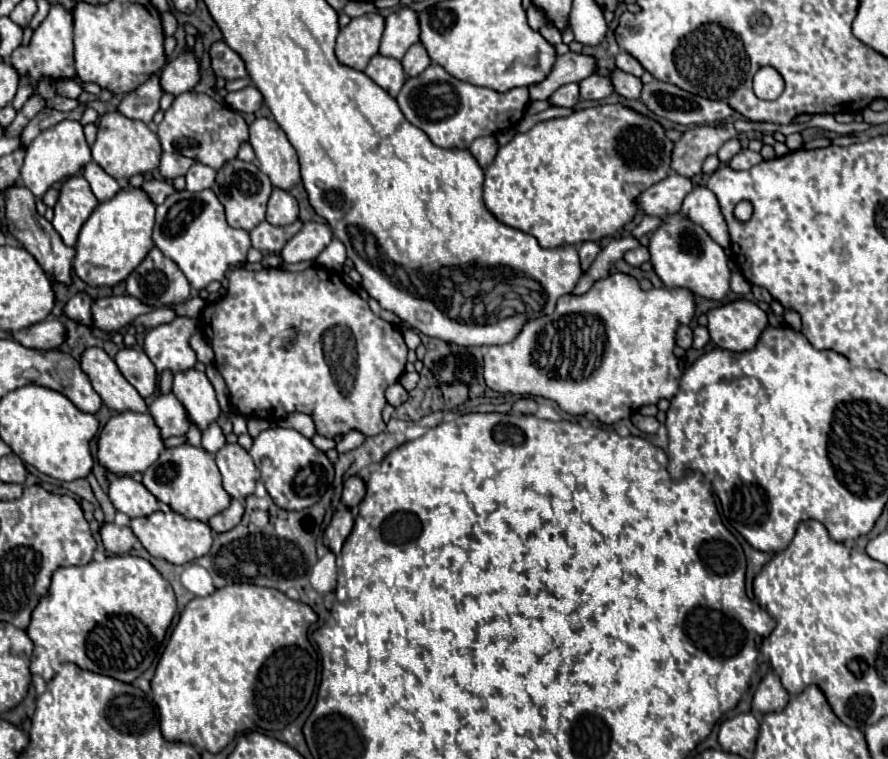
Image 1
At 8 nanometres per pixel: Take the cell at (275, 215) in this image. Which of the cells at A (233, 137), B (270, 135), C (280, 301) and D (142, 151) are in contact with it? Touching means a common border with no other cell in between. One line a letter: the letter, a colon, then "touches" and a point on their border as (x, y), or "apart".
A: apart
B: touches (281, 188)
C: apart
D: apart

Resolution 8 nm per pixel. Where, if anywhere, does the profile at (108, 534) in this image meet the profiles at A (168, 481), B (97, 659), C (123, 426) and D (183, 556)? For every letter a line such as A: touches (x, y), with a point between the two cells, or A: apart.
A: apart
B: touches (116, 554)
C: apart
D: touches (133, 533)

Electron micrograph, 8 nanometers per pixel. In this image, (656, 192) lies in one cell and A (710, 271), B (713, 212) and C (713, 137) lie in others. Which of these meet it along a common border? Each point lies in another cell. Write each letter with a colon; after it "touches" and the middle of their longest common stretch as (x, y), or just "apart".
A: touches (670, 213)
B: touches (685, 197)
C: touches (681, 175)

